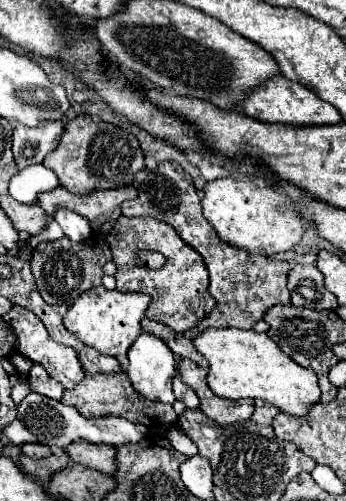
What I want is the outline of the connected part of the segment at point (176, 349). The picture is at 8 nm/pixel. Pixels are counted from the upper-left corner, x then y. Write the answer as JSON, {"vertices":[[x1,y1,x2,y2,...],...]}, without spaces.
{"vertices":[[142,319,142,331,150,333,150,335,156,335,158,339,162,339,168,349,178,357,188,357,192,359,194,363,198,363,202,369,208,367,208,361,196,351,196,347,192,345,192,339,188,335,182,335,182,333,174,333,172,329,168,329,166,325,162,323,156,323,156,321,150,321,150,319]]}

